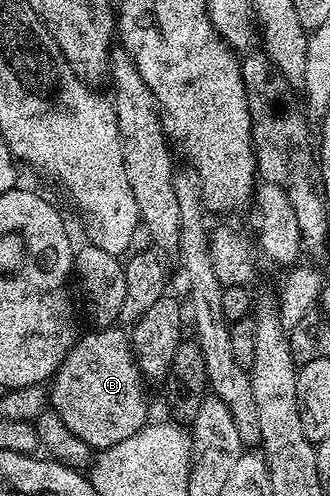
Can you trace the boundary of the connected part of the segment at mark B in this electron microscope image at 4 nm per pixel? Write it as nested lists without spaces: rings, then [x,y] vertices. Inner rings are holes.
[[[98,327],[95,333],[83,332],[48,385],[49,408],[94,451],[116,447],[116,443],[138,436],[148,424],[148,385],[138,369],[127,330],[118,328]]]

